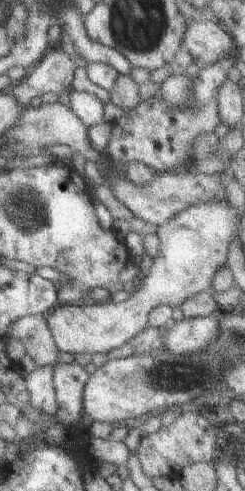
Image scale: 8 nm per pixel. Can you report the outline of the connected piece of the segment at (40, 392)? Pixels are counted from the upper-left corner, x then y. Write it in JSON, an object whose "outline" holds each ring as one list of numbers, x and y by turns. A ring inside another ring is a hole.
{"outline":[[34,367,32,372,24,373,30,400,28,405,48,416,54,416,57,407,51,379,52,369,53,367]]}

